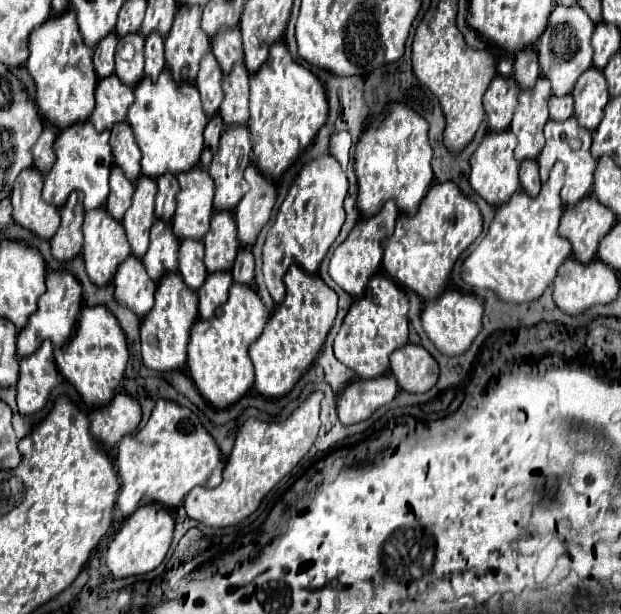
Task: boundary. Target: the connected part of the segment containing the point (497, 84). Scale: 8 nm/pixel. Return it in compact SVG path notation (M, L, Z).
M497 75L491 81L483 97L483 107L491 131L505 131L509 127L517 107L517 95L519 95L519 85L513 77Z

